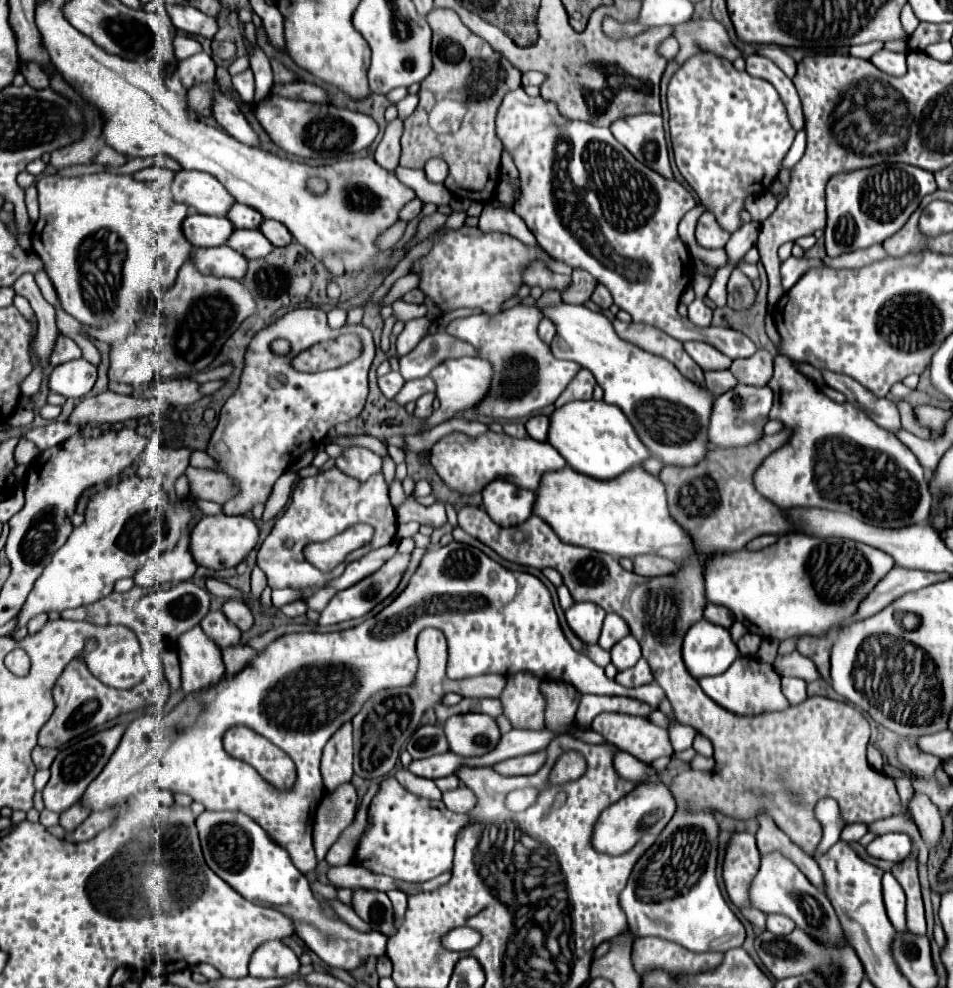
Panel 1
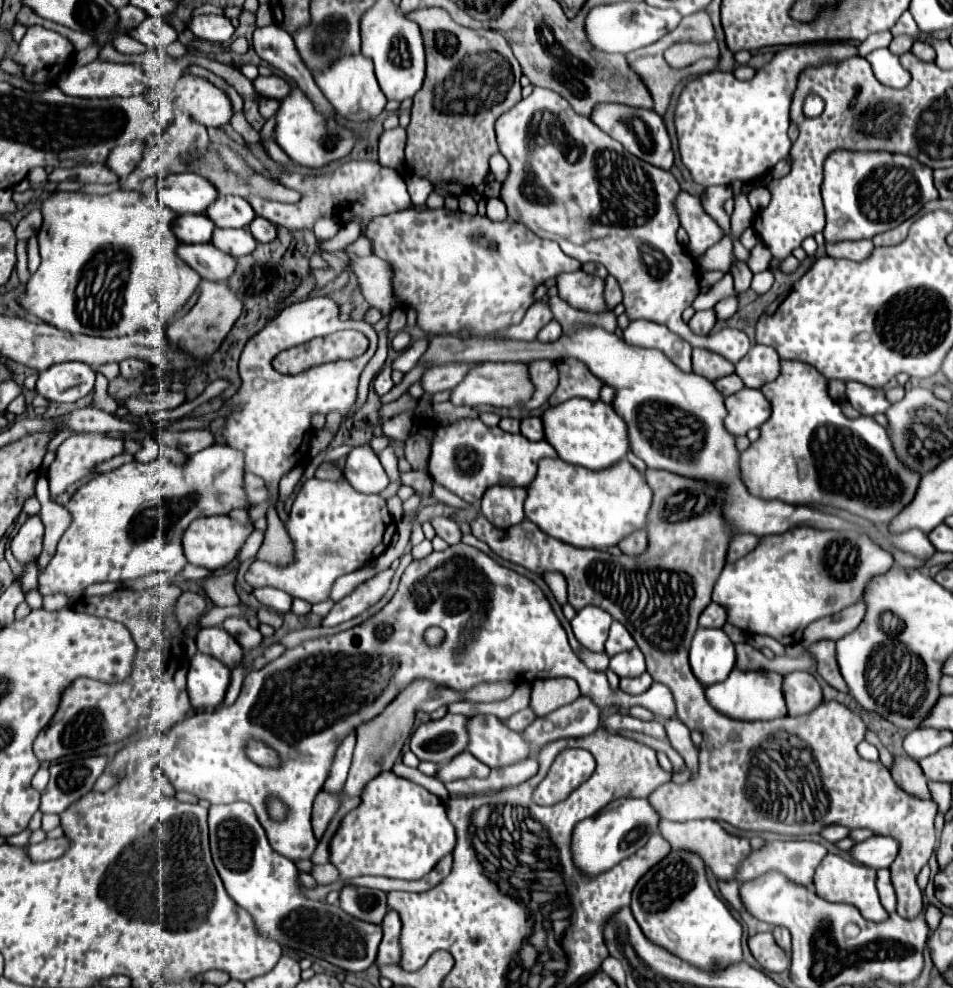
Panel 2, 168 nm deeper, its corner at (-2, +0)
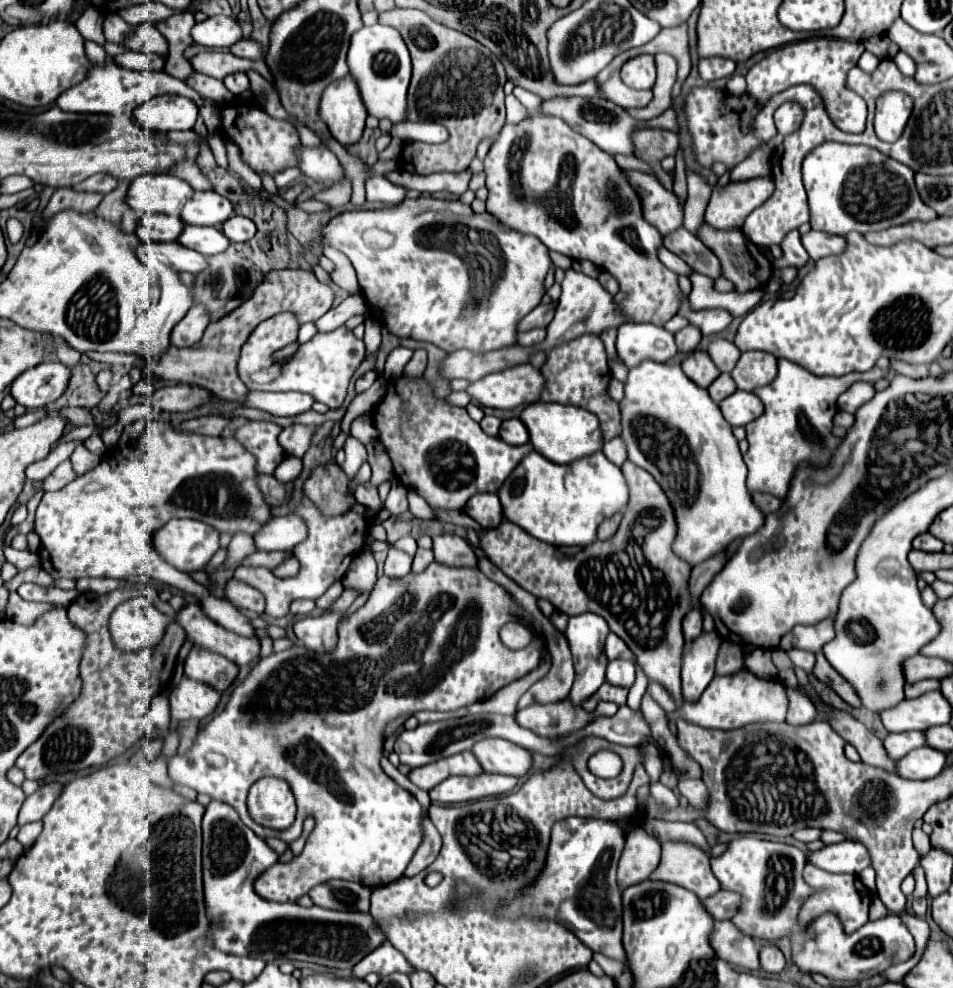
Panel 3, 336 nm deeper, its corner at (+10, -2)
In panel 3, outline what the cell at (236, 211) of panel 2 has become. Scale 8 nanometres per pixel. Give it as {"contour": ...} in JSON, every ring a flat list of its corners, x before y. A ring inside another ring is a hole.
{"contour":[[195,191,181,209,181,219,187,225,209,225,221,229,225,219,233,215,229,199,215,191]]}

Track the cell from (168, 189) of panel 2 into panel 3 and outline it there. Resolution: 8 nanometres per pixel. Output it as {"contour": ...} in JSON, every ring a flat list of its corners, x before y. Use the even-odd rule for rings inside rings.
{"contour":[[163,173,163,175,141,175,141,177,135,177,129,183,125,203,133,211,137,211,139,215,145,215,145,213,163,213,163,215,177,215,179,217,179,211,181,211,183,203,191,195,193,195,193,189,189,187,189,183,185,183,183,179,179,179,175,175,169,175,169,173]]}

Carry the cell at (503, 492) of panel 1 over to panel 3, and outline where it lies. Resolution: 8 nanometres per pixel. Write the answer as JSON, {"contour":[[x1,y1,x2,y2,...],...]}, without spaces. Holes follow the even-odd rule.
{"contour":[[477,493,473,495,467,505,465,513,473,517,483,529,493,529,503,521,503,511,499,497,495,493]]}

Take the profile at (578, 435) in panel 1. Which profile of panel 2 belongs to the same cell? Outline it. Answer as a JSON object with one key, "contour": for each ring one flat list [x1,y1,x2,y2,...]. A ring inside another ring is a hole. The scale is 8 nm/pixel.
{"contour":[[569,399,557,407,549,407,541,419,545,427,545,441,555,447,559,459,563,459,565,463,581,465,591,471,601,471,613,467,631,451,627,425,609,403]]}

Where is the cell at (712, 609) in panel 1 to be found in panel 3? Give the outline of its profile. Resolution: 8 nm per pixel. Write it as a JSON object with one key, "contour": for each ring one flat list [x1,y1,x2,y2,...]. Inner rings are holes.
{"contour":[[695,607,691,609,685,617,683,617,683,635,685,635,685,643,689,645,693,639,697,639,697,635,703,633,703,615,701,609]]}

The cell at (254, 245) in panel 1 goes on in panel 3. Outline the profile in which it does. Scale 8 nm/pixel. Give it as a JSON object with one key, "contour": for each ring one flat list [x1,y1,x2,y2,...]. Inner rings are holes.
{"contour":[[185,225,185,231,181,233,179,243,183,247,189,247,193,251,199,251,201,255,217,255,229,247,229,239,215,227,193,227]]}

